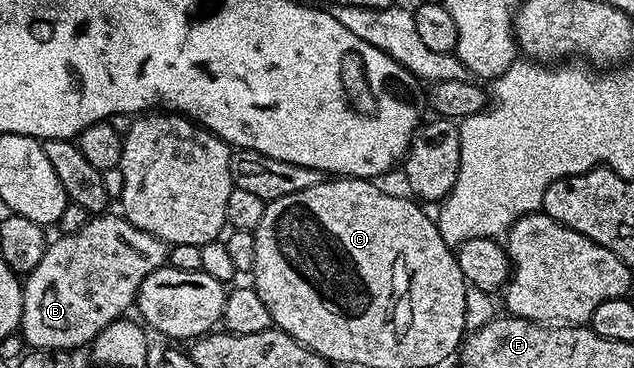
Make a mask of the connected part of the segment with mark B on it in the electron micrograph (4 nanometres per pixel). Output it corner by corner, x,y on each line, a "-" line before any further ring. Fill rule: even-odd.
104,213
88,218
87,223
77,229
77,233
60,234
56,243
55,240
48,242
45,257
41,257
37,269
30,271
22,280
23,308
19,331
28,343
28,348
36,351
69,352
74,352
75,347
86,348
106,326
124,318
130,307
132,310
141,289
141,281
145,281
149,273
167,263
168,244
137,229
126,217
120,218
118,214
111,214

